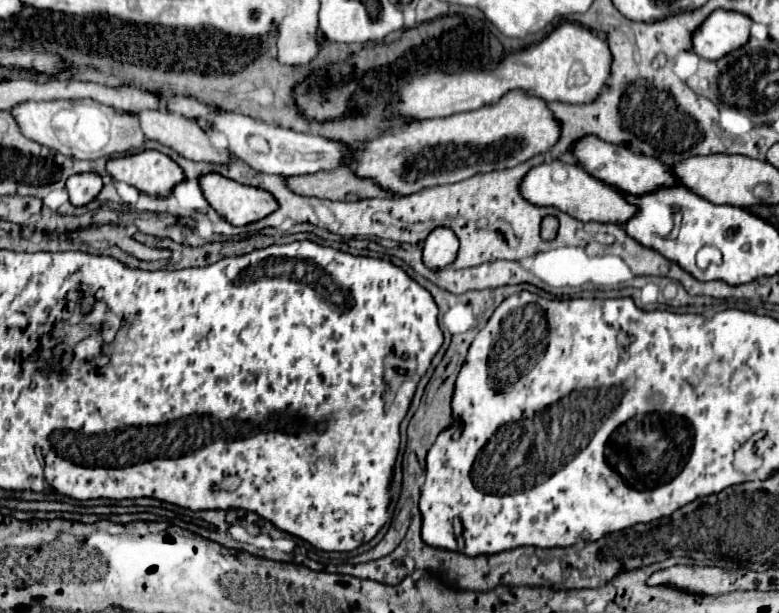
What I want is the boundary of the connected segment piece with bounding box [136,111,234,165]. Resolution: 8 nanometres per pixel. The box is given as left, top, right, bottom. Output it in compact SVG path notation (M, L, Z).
M142 111L142 113L136 113L136 115L138 115L142 129L144 129L144 135L148 139L158 141L166 147L172 147L176 153L180 153L182 157L186 157L190 161L206 161L206 163L222 165L222 163L230 163L230 159L234 159L230 149L214 147L210 143L210 137L196 123L184 119L182 115L174 115L174 113L168 113L168 111Z

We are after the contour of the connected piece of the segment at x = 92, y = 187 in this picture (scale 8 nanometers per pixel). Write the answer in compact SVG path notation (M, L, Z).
M82 173L82 175L72 175L66 181L66 191L70 195L70 203L74 207L84 207L90 201L96 199L96 195L102 189L102 177L96 173Z

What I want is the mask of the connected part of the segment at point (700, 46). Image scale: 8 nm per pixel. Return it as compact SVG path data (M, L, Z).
M716 9L692 33L692 51L704 59L720 59L740 49L750 37L750 17Z

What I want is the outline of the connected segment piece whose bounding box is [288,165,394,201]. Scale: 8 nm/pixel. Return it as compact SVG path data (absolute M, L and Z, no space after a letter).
M338 167L336 171L318 171L312 175L298 175L288 179L288 187L294 193L320 197L320 199L338 199L338 201L358 201L370 197L392 197L392 191L378 187L372 179L362 179L350 171L350 167Z

